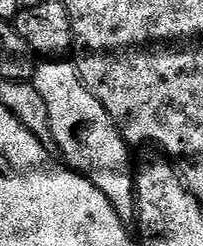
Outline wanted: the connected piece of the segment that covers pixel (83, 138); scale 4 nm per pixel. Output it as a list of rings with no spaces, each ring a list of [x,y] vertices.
[[[43,61],[36,66],[33,80],[37,93],[49,108],[49,125],[53,125],[53,137],[61,145],[66,166],[90,181],[109,197],[113,209],[121,221],[131,225],[136,222],[135,176],[131,167],[132,148],[123,140],[113,117],[105,113],[105,105],[85,89],[74,62]]]

